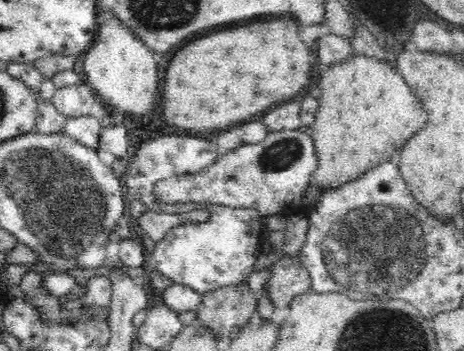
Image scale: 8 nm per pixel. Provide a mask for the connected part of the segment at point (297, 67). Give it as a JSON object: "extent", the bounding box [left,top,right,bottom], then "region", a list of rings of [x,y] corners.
{"extent":[162,17,310,129],"region":[[[294,17],[250,23],[238,29],[220,31],[182,47],[168,65],[162,107],[164,121],[180,129],[224,129],[250,115],[291,101],[310,81],[310,49],[298,37]]]}

